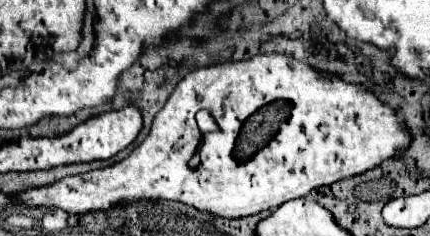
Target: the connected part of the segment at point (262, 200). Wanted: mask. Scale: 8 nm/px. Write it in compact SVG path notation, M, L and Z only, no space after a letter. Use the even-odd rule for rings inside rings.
M269 53L269 55L255 55L251 59L245 59L245 61L227 61L227 63L219 63L219 65L209 65L209 67L201 67L197 71L191 71L187 77L183 77L179 81L179 85L175 87L173 95L169 97L167 105L155 115L153 119L153 127L149 131L149 135L145 137L145 141L133 149L133 153L107 167L107 169L99 169L99 171L89 171L89 173L83 173L83 175L75 175L75 177L67 177L67 179L61 179L49 187L41 187L41 189L31 189L31 191L25 191L19 195L21 201L25 201L27 205L47 205L47 207L59 207L67 213L85 213L85 211L93 211L93 209L107 209L111 205L115 205L117 201L129 201L133 197L137 199L171 199L171 201L181 201L181 203L187 203L187 205L193 205L201 211L211 211L211 213L217 213L217 215L223 215L223 217L231 217L231 219L237 219L237 217L245 217L245 215L253 215L253 213L259 213L263 209L273 209L273 207L279 207L281 203L289 201L289 199L299 199L299 197L305 197L309 195L309 191L321 187L321 185L329 185L333 181L339 181L339 179L345 179L345 177L353 177L353 175L359 175L359 173L365 173L373 167L377 167L379 163L391 159L391 157L397 157L399 153L407 151L409 145L413 141L413 135L409 131L409 127L405 125L405 121L397 115L397 109L383 103L375 93L369 91L369 87L365 87L363 83L349 83L343 75L339 73L331 73L331 71L323 71L323 69L315 69L291 55L285 55L285 53ZM199 109L209 109L211 115L215 117L217 125L221 127L219 133L207 133L203 135L195 123L195 113ZM193 155L199 155L201 163L197 167L189 167L189 161L193 159Z

